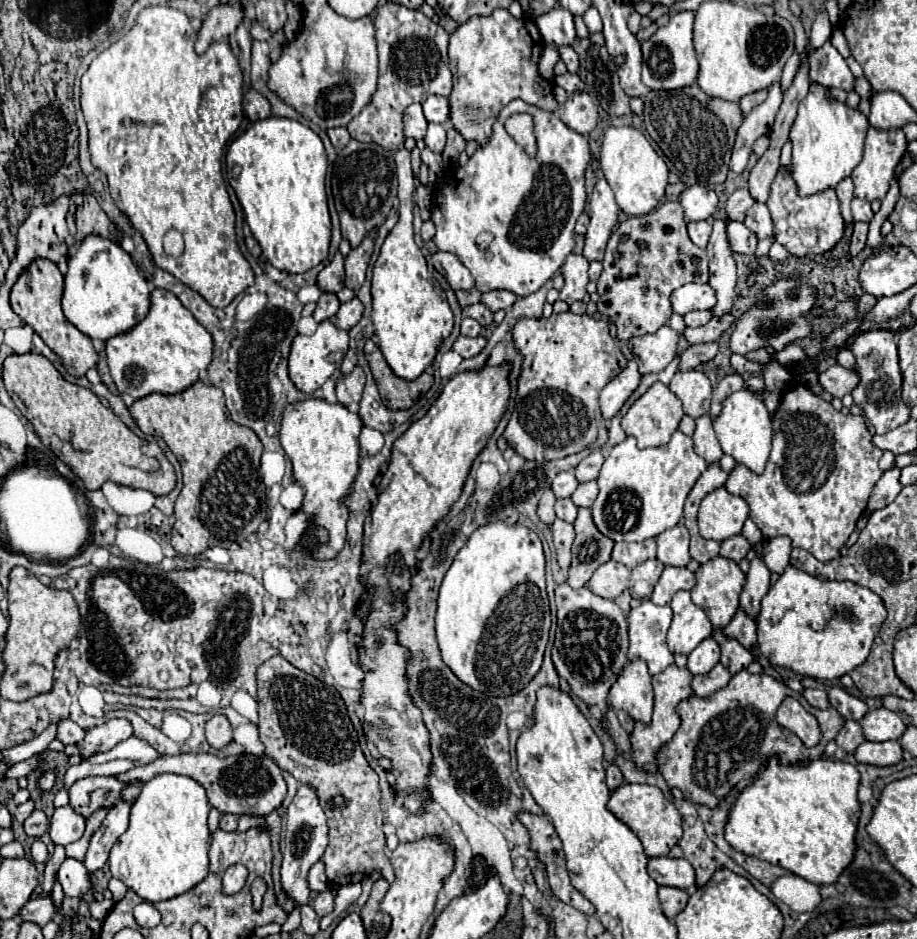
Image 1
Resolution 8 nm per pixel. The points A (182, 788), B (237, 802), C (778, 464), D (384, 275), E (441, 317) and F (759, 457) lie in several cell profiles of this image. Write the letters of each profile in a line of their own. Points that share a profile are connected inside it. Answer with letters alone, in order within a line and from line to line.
A
B
C
D E
F

